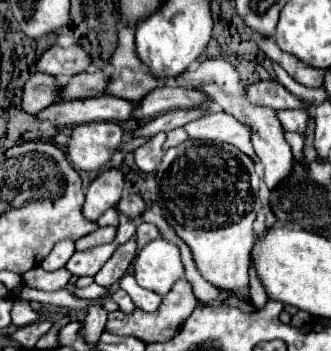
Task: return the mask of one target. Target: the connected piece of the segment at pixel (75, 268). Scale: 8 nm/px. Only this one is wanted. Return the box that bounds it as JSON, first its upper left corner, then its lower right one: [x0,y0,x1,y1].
[66,243,116,277]

